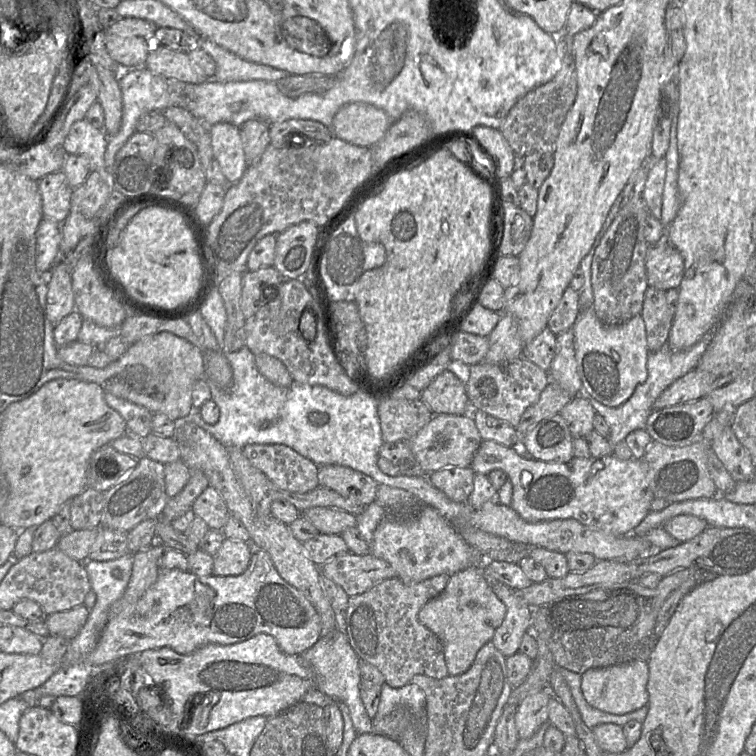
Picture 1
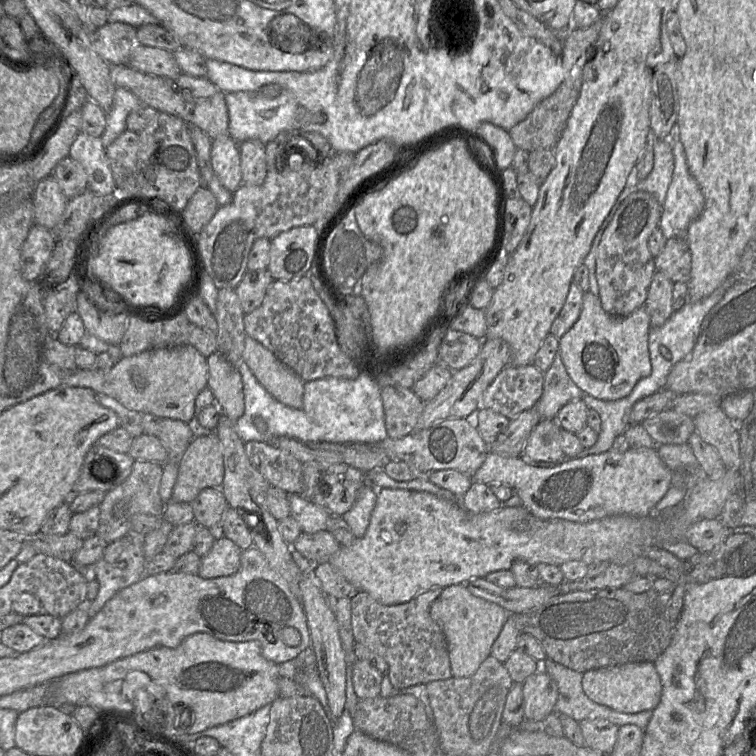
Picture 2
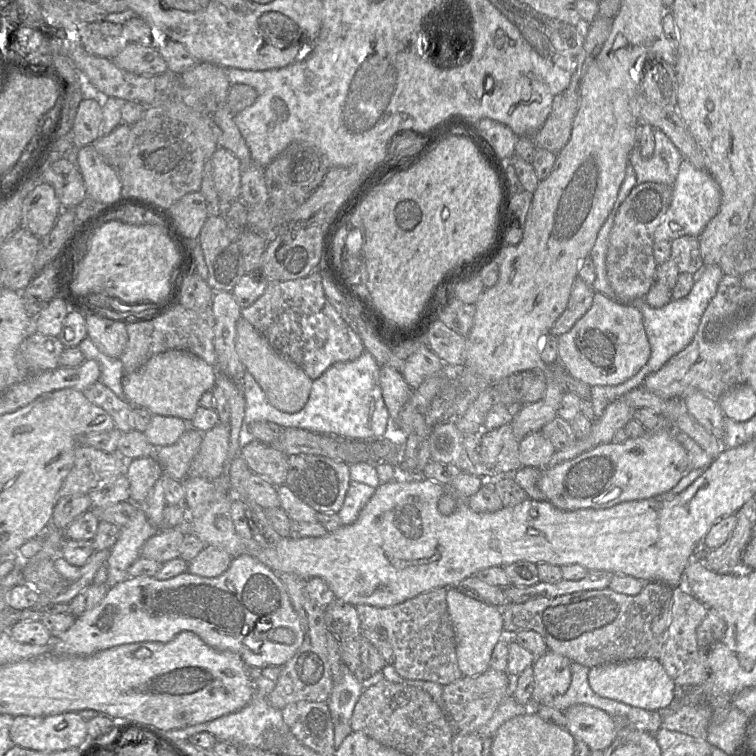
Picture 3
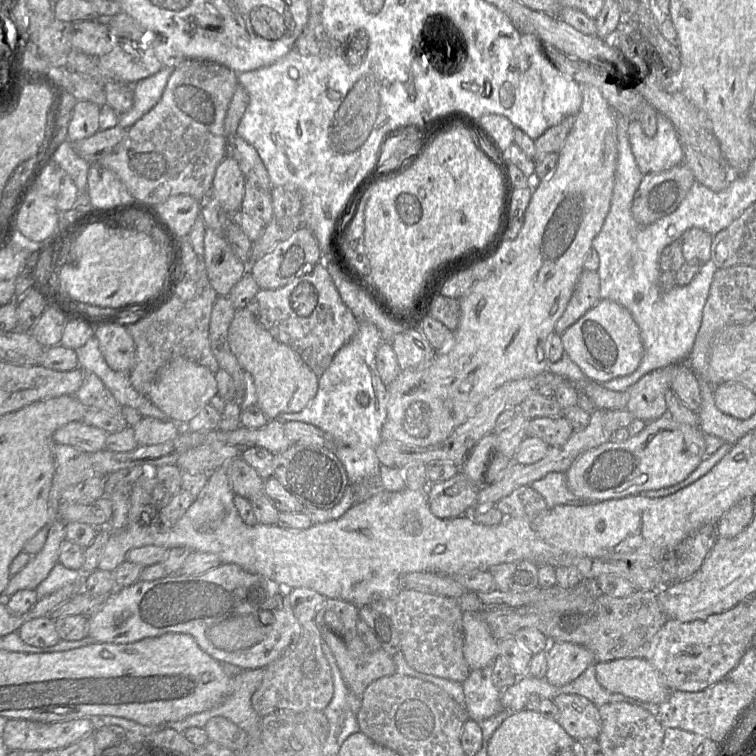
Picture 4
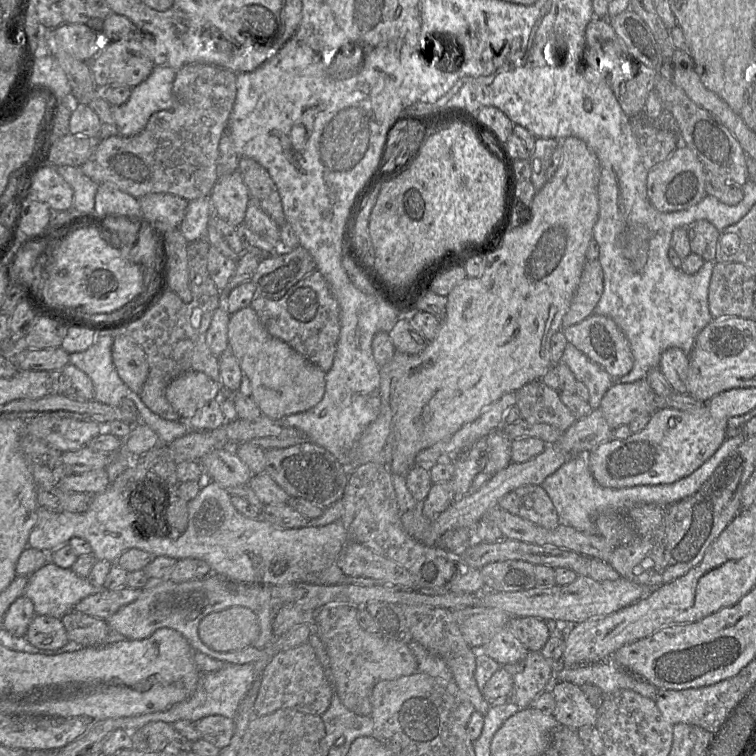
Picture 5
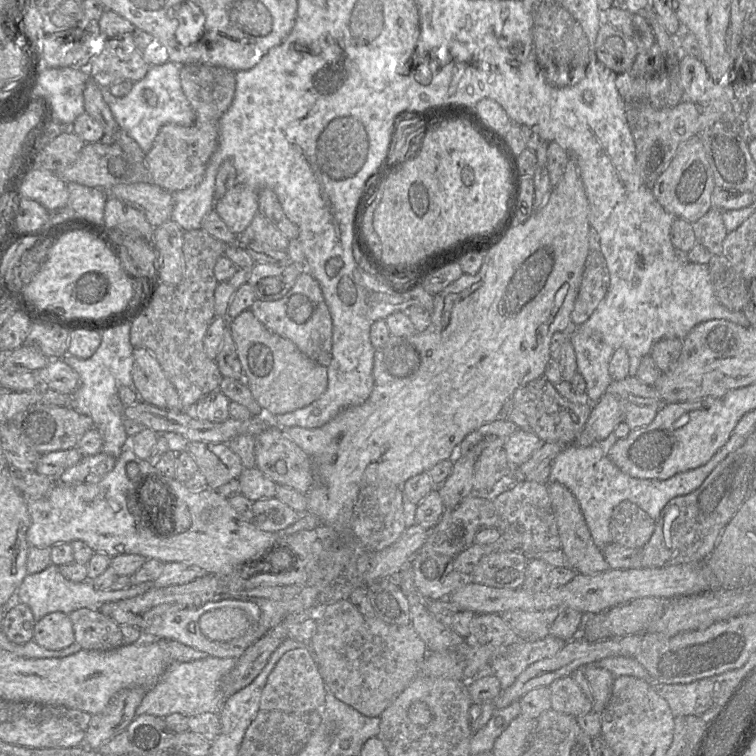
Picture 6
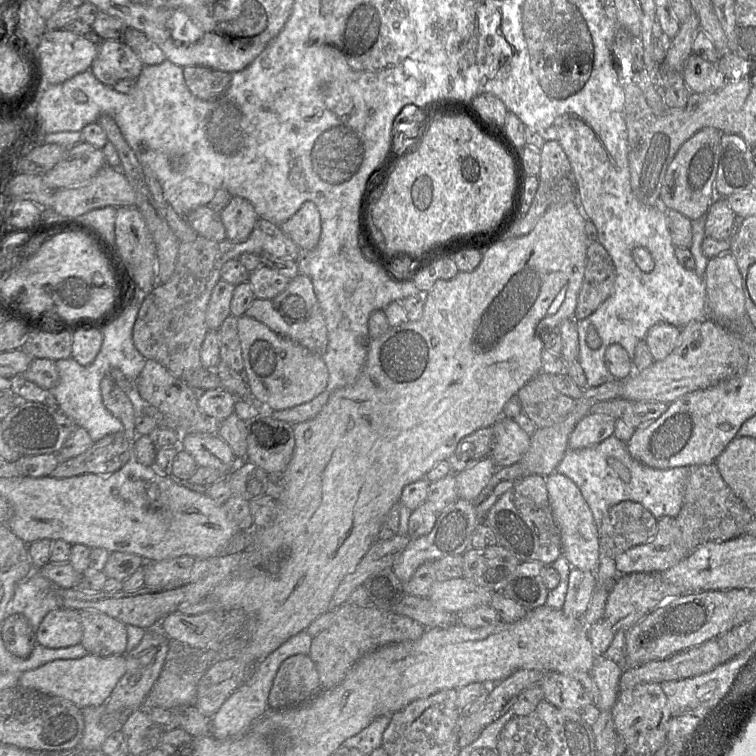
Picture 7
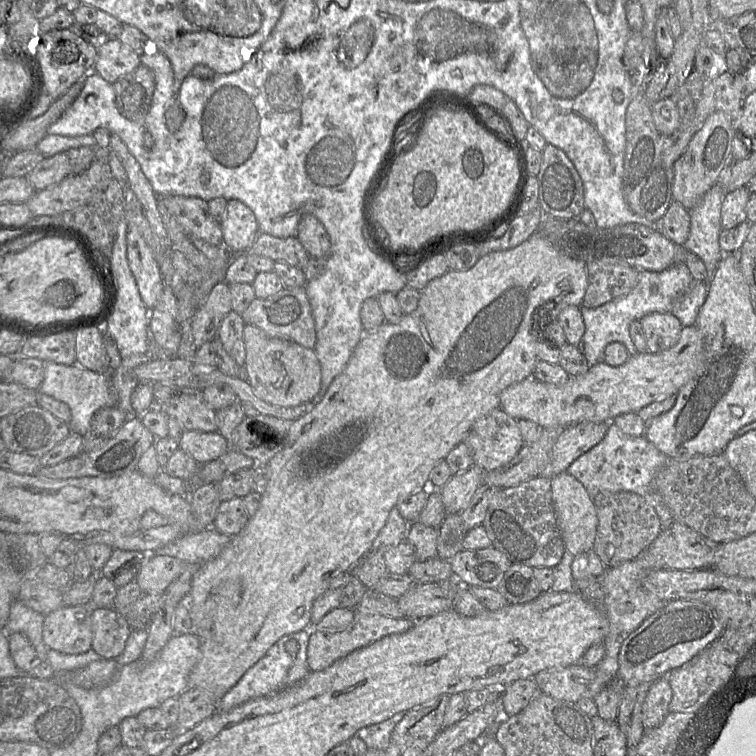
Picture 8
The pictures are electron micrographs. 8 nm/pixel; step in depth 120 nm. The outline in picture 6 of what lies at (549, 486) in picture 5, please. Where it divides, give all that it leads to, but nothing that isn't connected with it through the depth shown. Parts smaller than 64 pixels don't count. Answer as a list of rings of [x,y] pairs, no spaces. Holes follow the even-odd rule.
[[[732,433],[729,440],[704,465],[665,479],[633,478],[622,472],[607,456],[607,444],[593,443],[588,446],[570,444],[552,461],[549,483],[559,482],[567,487],[579,502],[595,545],[602,551],[612,542],[610,519],[614,508],[623,501],[630,501],[656,521],[663,508],[673,498],[696,490],[730,453],[745,443],[746,437]]]

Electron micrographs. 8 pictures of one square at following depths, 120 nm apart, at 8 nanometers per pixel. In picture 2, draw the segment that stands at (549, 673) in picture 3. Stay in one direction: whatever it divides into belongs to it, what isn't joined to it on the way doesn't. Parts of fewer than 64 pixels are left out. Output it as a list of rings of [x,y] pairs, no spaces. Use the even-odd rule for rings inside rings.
[[[539,668],[523,683],[524,718],[529,721],[543,721],[554,712],[558,689],[552,678]]]

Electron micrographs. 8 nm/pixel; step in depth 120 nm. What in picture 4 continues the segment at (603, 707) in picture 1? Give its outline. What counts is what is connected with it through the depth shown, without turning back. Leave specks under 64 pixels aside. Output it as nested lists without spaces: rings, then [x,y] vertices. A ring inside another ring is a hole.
[[[623,658],[595,666],[598,683],[612,693],[655,704],[670,694],[661,674],[645,658]]]

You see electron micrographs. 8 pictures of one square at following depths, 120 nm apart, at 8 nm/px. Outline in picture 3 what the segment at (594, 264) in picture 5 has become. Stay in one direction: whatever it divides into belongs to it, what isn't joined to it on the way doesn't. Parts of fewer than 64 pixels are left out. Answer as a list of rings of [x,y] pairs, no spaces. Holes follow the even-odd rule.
[[[576,277],[573,282],[568,304],[550,330],[550,334],[560,337],[568,332],[578,319],[591,307],[595,290],[581,278]]]

